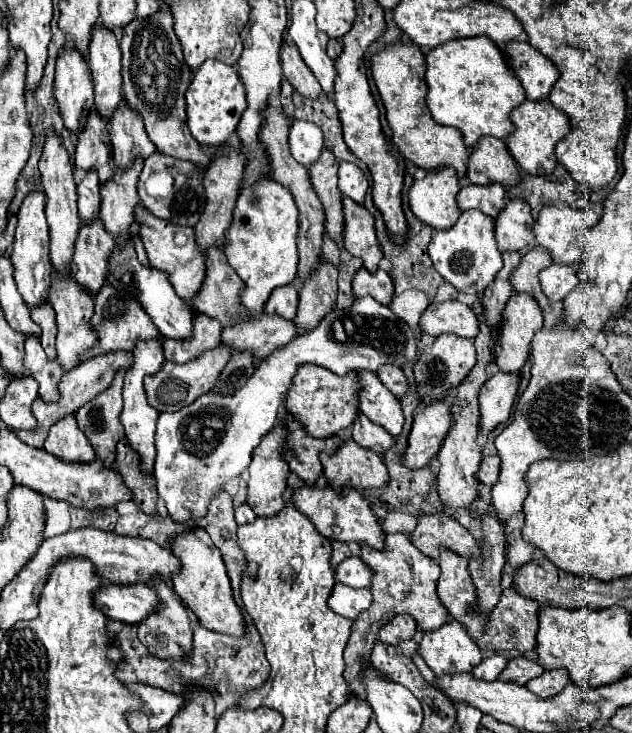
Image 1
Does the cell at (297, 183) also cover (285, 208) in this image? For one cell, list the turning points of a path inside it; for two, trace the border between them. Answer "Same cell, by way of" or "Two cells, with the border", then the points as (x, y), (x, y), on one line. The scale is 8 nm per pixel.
Two cells, with the border (268, 176), (289, 189), (299, 211), (299, 229), (297, 232), (298, 277)

